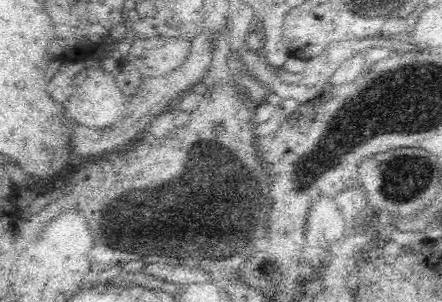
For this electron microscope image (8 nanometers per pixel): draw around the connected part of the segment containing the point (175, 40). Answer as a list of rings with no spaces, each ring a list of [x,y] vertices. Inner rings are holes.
[[[137,36],[131,42],[126,59],[138,69],[142,78],[162,77],[186,60],[190,54],[191,41],[184,37]]]

